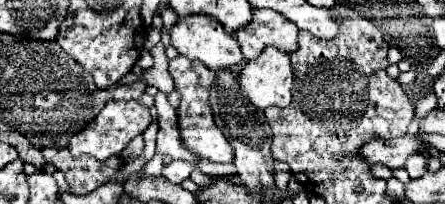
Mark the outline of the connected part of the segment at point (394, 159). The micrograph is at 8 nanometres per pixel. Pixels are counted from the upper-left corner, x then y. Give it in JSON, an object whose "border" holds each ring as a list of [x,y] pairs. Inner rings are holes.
{"border":[[[400,136],[390,140],[370,140],[364,148],[358,150],[358,156],[368,164],[386,164],[388,168],[404,168],[404,162],[410,154],[418,152],[424,138],[418,136]]]}

